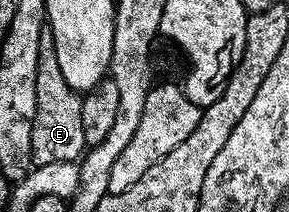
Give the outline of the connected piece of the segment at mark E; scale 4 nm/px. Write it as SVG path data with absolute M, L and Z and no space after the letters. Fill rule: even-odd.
M49 29L40 33L40 53L36 61L36 113L32 125L32 164L34 167L52 162L81 160L87 150L84 128L80 117L82 95L64 81L60 64L56 61L56 49Z

